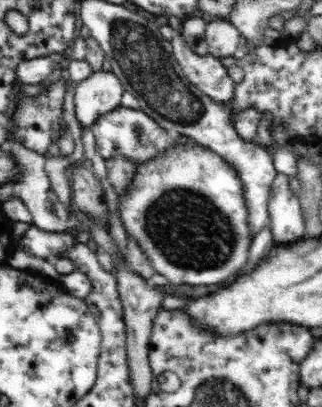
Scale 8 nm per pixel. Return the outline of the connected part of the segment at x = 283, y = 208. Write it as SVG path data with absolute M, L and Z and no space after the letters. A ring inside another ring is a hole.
M276 173L270 185L267 210L273 245L294 243L306 236L299 196L294 196L290 190L289 178L285 173Z

